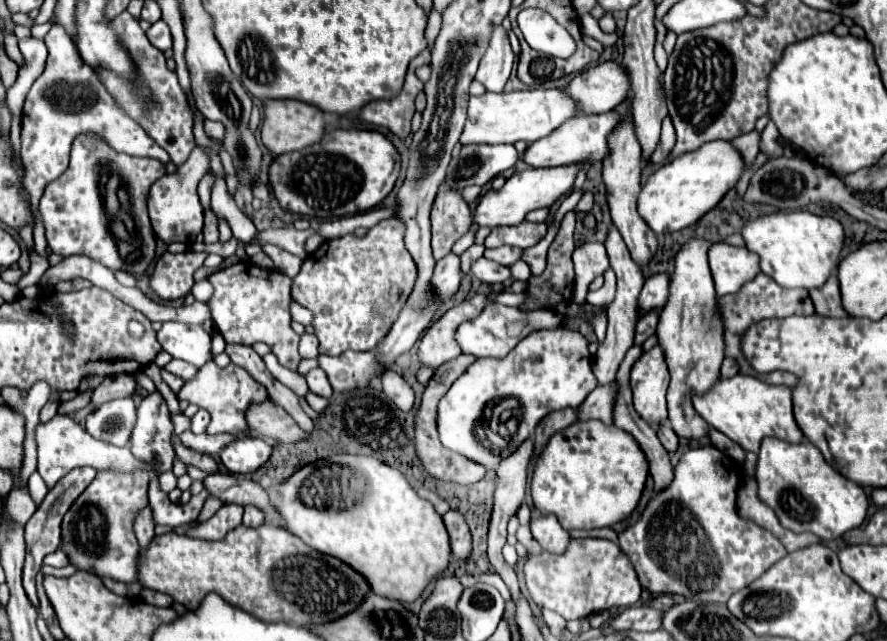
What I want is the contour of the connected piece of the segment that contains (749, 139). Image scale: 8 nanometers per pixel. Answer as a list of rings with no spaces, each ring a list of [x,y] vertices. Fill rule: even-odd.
[[[757,131],[743,133],[737,139],[731,139],[729,143],[741,153],[741,157],[745,161],[745,169],[753,167],[753,163],[757,159],[757,153],[759,153],[759,133]]]

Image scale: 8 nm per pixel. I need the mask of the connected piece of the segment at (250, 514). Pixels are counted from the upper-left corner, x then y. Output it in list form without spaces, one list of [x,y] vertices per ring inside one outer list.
[[[245,505],[245,515],[243,515],[243,525],[247,527],[257,527],[265,521],[265,513],[255,507],[255,505]]]

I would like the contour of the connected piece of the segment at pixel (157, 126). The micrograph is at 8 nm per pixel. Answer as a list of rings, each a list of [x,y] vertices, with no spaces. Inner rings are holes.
[[[123,11],[121,15],[117,15],[113,19],[113,27],[117,29],[117,33],[121,33],[129,53],[137,57],[137,65],[141,65],[141,73],[145,73],[145,81],[149,81],[149,89],[157,93],[157,109],[149,113],[149,121],[145,121],[145,125],[141,127],[157,141],[157,145],[161,145],[173,157],[175,165],[185,163],[197,143],[193,139],[193,113],[189,111],[189,103],[187,103],[185,91],[181,89],[177,81],[177,73],[165,65],[163,51],[157,51],[149,43],[149,39],[145,37],[145,31],[139,27],[139,19],[133,17],[129,11]]]

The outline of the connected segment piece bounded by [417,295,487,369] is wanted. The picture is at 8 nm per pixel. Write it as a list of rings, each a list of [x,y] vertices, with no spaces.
[[[475,295],[461,305],[451,307],[439,321],[435,321],[419,341],[419,363],[437,369],[439,365],[461,355],[461,349],[457,349],[457,343],[453,341],[453,333],[459,323],[477,317],[485,307],[485,301],[487,295]]]

